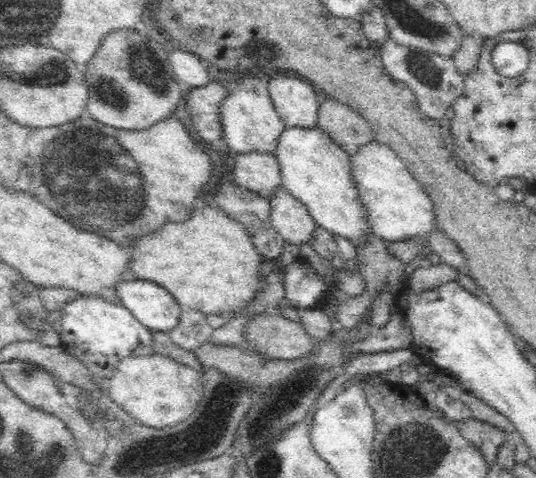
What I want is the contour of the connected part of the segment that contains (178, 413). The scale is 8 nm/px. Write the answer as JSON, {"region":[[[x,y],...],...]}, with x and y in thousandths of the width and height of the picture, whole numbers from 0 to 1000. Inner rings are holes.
{"region":[[[302,741],[228,749],[209,774],[209,791],[194,795],[194,803],[209,841],[224,845],[243,870],[284,895],[328,891],[332,883],[347,879],[354,866],[362,866],[381,828],[373,778]]]}

